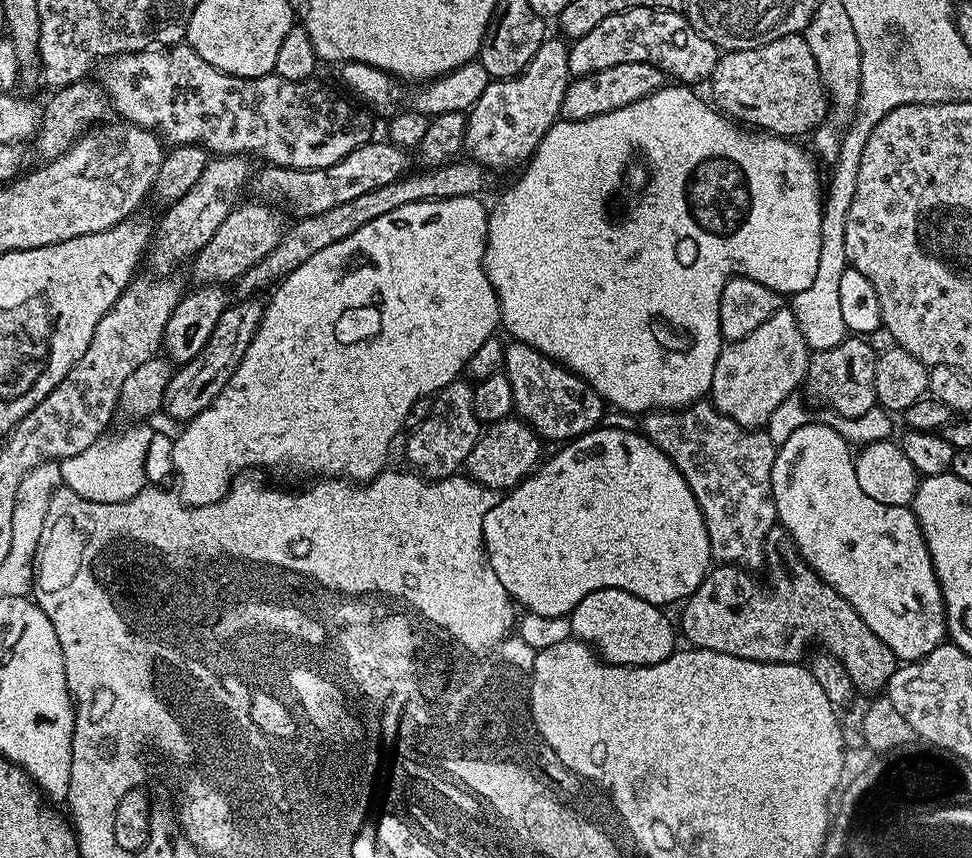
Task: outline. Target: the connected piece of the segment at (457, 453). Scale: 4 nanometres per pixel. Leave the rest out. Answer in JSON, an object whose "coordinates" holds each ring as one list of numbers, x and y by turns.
{"coordinates":[[464,378,450,382,442,391,435,393,426,420,407,433,408,460,421,477,429,481,446,480,465,467,470,450,474,450,482,431,480,420,472,409,472,389,473,385]]}

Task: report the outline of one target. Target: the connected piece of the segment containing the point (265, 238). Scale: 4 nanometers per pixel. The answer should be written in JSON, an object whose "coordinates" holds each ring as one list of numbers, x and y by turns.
{"coordinates":[[237,203,206,246,198,249,196,255,191,258,190,267,192,266,195,283,200,286,231,285,239,280,242,274,246,274,246,270,262,262,262,258,266,258,266,254,270,254,270,250,278,246,285,231,286,224,280,221,279,214,270,205]]}

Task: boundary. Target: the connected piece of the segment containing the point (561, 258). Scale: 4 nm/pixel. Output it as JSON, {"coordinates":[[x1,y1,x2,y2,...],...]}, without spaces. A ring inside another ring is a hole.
{"coordinates":[[676,87,680,88,659,88,654,94,630,106,624,106,622,110,614,110,610,114,602,114,589,120,557,120,532,153,532,159,527,161,520,181,513,188,505,190,504,197,497,202,496,209,491,209,488,217,484,269,496,288,503,331,508,331,513,341,528,344,543,356,548,356,557,364,575,372,611,407,613,404,624,412,647,414,653,410,675,410,703,401,711,393,714,366,718,362,722,347,720,299,726,282,734,276,748,276,781,294,795,294,806,290,814,281,822,245,822,180,820,182,816,177,816,168,812,165,813,157,807,151,804,153,796,145,799,143,791,139,737,126,727,115,717,111,707,99,699,100,692,93,695,91,691,87],[636,151,640,151,648,159,652,177,649,178,640,201,629,210,628,220,622,221,621,224,611,224,608,221,608,203,611,202,612,195,619,190,620,183,624,180,624,171,628,168,628,159,631,158,632,152],[624,324,661,324,668,332,684,332,688,328,688,340,670,341,668,361,661,368,656,368,656,363,660,360,660,344,656,341,655,330,624,328]]}

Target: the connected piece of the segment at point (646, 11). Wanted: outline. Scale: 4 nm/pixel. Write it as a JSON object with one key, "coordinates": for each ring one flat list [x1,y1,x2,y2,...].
{"coordinates":[[631,8,618,14,610,14,610,18,602,18,590,34,571,41,568,49,568,75,575,78,589,76,610,66,622,66,626,62,646,62,650,66,660,68,669,77,677,76,677,81,688,86,696,86,699,80,711,81,716,63,720,61,721,49,714,42,702,38,694,26,690,26,688,17,680,12,663,12,661,8]]}

